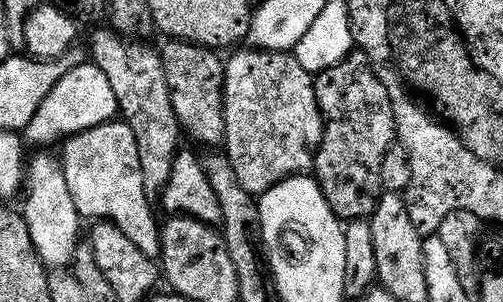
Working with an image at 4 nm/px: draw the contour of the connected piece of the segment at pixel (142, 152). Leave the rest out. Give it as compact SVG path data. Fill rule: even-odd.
M104 27L105 29L97 29L93 33L93 39L91 41L91 47L89 46L89 53L91 56L91 61L93 64L97 65L100 71L107 77L109 83L111 83L111 88L115 93L115 99L117 100L117 108L119 110L120 116L124 119L126 123L131 127L131 131L135 135L135 143L137 144L137 155L136 164L139 166L139 181L143 186L144 192L146 194L157 195L160 194L161 190L165 188L165 182L169 180L169 172L171 171L171 163L173 162L173 156L179 151L179 144L177 145L177 140L183 137L183 130L177 123L177 116L173 110L173 95L171 92L171 83L165 78L165 65L161 62L161 54L156 48L152 49L151 46L145 45L149 43L142 43L137 39L126 39L121 36L120 33L114 31L112 28Z

